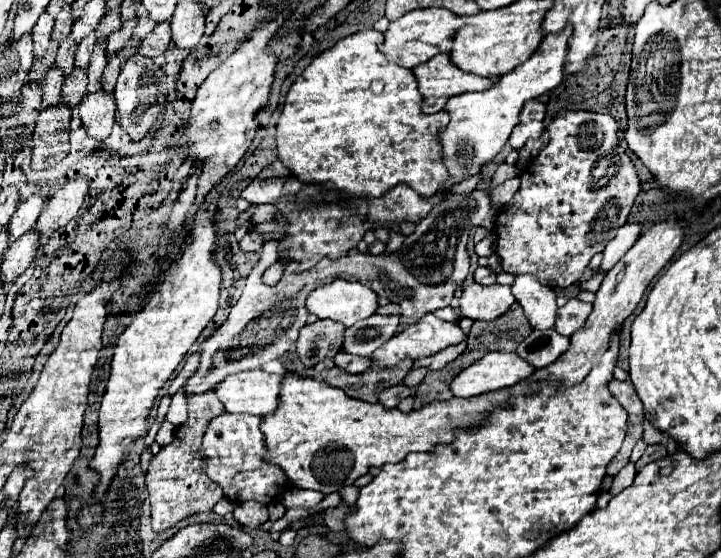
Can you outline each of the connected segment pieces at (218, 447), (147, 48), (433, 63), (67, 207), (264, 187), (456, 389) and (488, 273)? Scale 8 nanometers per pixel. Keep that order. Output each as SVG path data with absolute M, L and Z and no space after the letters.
M224 412L216 416L202 440L200 454L204 458L204 472L208 478L218 482L224 490L224 496L238 504L246 500L256 500L262 504L272 504L280 500L280 494L288 486L286 474L272 462L266 462L266 442L260 432L260 416L252 414L230 414Z
M158 22L152 32L140 42L138 52L148 58L158 58L170 46L170 22Z
M438 54L412 68L412 72L424 98L424 114L440 112L450 96L462 92L482 92L488 88L488 84L496 82L496 78L480 78L476 74L464 74L462 70L456 70L456 66L448 62L448 54Z
M86 178L68 180L48 200L44 212L38 216L36 230L40 230L42 236L48 236L48 234L56 232L60 226L66 226L78 214L82 202L86 198L86 194L88 194L88 182L86 182Z
M268 178L268 180L254 180L248 188L242 190L240 198L250 204L272 204L280 200L284 180L282 178Z
M492 352L462 370L450 384L454 396L472 398L490 390L512 386L528 378L534 368L516 352Z
M478 266L476 272L474 272L474 282L482 284L482 286L490 286L496 282L496 274L490 270L490 268L482 268Z

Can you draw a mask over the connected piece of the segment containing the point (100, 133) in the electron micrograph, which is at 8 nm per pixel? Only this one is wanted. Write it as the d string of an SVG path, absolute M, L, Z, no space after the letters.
M100 90L94 94L86 94L78 104L80 120L88 134L96 140L108 138L112 124L116 122L116 102L114 96Z

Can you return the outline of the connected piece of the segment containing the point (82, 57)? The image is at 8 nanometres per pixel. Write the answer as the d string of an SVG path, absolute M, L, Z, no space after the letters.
M90 32L78 46L78 52L76 52L76 66L80 68L86 68L88 62L90 62L90 56L92 56L92 48L96 44L96 32Z

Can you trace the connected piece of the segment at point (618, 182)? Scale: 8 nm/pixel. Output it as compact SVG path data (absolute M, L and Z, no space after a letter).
M572 110L572 112L564 112L564 114L556 114L556 118L546 126L548 134L550 134L550 140L546 144L546 148L538 154L538 158L532 160L530 164L530 170L528 172L522 172L520 180L520 190L512 196L512 200L502 208L498 210L496 214L496 226L494 226L494 234L498 238L496 242L496 254L500 256L502 260L502 268L504 272L512 274L512 276L518 276L518 274L532 274L536 276L542 284L546 286L552 286L552 288L568 288L572 286L574 282L578 282L590 262L590 258L598 252L604 250L606 242L614 236L612 232L620 226L626 224L628 220L628 214L630 214L630 208L640 192L640 180L638 180L638 174L636 174L636 168L630 160L630 156L626 154L626 150L622 146L618 146L618 124L616 120L610 116L610 114L596 114L596 112L584 112L584 110Z

